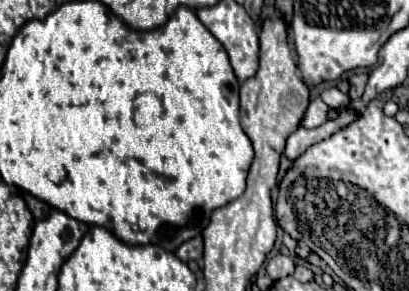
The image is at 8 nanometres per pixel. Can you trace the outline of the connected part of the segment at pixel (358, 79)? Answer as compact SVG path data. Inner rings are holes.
M354 74L354 76L348 78L348 82L350 82L350 92L348 92L348 96L350 96L350 98L358 98L358 96L364 92L364 86L366 86L366 82L368 82L368 74Z

